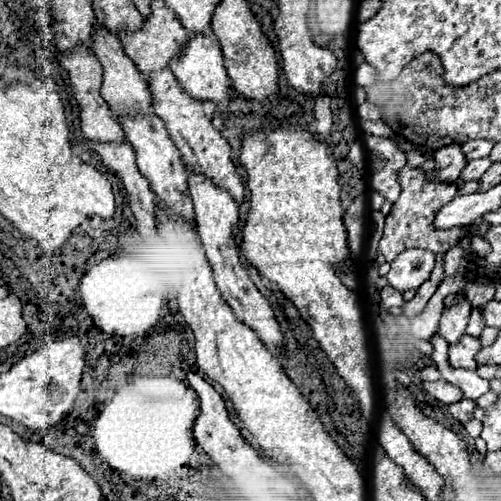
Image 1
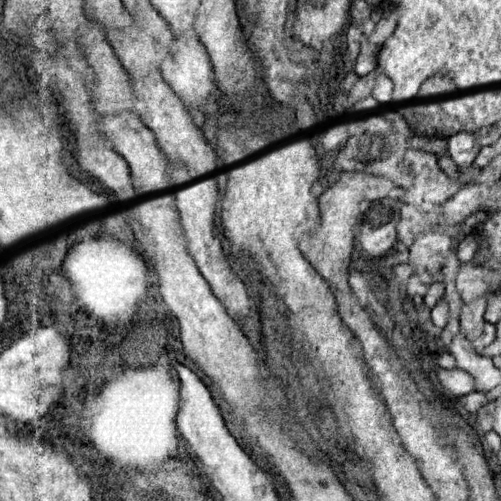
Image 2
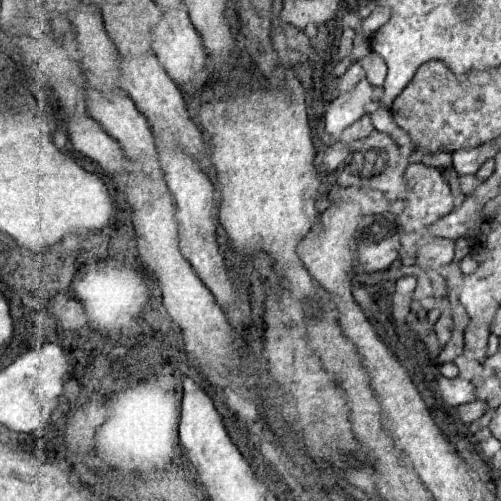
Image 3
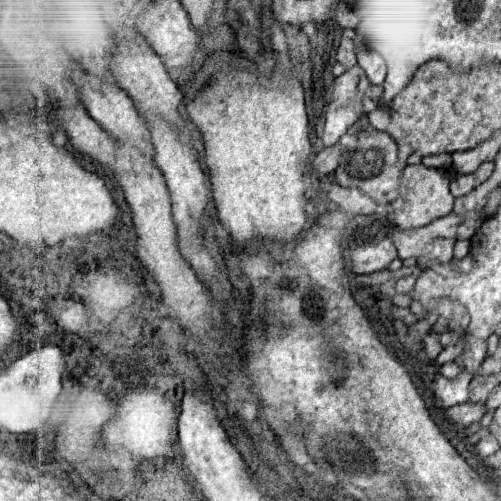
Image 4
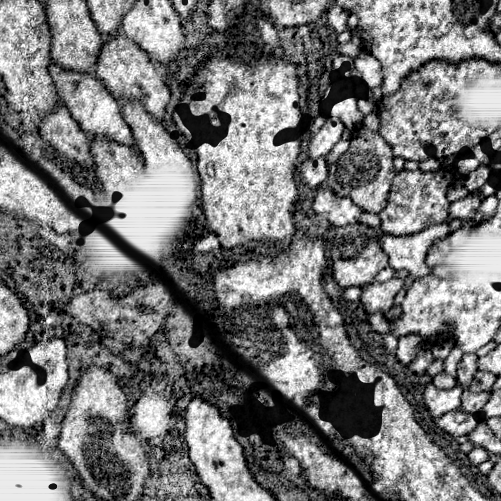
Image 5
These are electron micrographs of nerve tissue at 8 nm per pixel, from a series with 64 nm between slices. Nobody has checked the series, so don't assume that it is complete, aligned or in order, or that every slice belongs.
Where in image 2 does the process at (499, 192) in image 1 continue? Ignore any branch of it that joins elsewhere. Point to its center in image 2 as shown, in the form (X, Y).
(463, 205)

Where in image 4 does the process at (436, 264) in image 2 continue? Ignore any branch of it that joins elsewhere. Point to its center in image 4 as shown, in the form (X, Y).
(439, 251)

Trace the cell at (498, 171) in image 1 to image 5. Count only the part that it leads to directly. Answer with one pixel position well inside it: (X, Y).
(466, 209)

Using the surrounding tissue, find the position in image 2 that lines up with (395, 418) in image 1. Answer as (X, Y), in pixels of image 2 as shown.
(417, 410)

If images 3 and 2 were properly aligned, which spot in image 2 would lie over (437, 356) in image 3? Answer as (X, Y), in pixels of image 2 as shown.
(433, 345)

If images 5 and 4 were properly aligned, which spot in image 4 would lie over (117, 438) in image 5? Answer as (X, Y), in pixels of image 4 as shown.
(110, 447)

